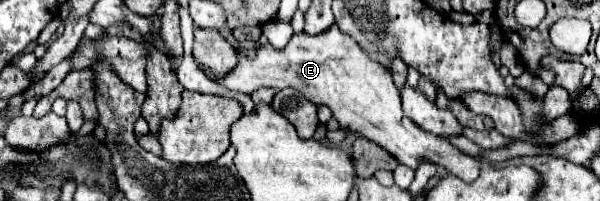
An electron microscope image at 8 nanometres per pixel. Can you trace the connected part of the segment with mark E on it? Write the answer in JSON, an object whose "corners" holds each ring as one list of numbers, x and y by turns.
{"corners":[[335,23,319,35,293,35,285,49,275,49,271,43,261,45,253,61,239,59,239,65,225,79,221,79,219,85,241,93,253,93,259,87,273,87,277,91,293,87,309,101,327,105,345,131,359,133,377,143,401,165,407,165,413,171,425,159,441,165,447,173,463,179,465,183,479,177,479,161,475,157,465,155,447,139,429,135,411,123,401,109,401,95,393,85,389,71,385,71,385,67,377,61,371,61,355,39,343,33]]}

